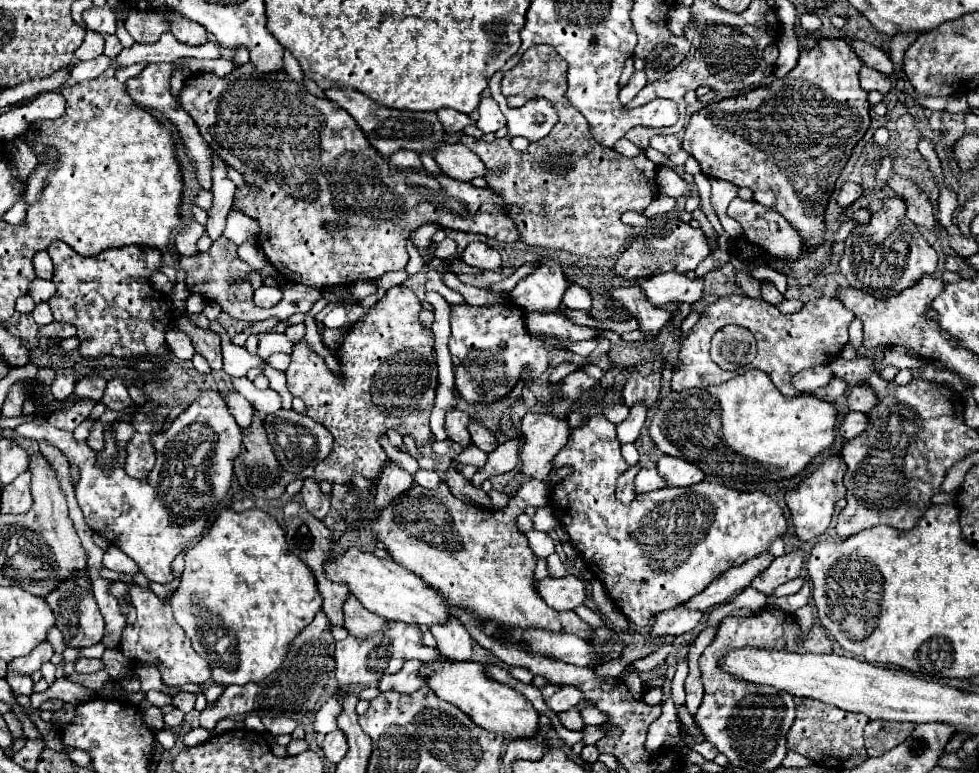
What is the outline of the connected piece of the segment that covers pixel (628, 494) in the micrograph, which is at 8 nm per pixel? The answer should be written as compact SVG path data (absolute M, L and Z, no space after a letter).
M640 464L632 466L630 470L626 470L620 478L618 478L618 486L616 486L616 498L622 504L630 504L636 498L636 490L634 490L634 476L640 472Z

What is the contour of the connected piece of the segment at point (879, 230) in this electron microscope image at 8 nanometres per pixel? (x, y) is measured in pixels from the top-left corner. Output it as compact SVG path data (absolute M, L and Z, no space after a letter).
M884 196L882 208L872 214L870 224L858 224L846 240L840 258L840 274L846 276L852 288L864 290L874 298L898 296L898 292L912 288L920 276L934 274L938 252L922 236L918 226L906 216L906 204L900 198Z

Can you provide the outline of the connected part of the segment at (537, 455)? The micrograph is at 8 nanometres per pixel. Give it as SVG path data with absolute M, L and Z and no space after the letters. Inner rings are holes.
M528 412L522 418L522 434L526 438L520 450L522 476L538 476L546 482L552 470L552 460L568 442L570 432L572 428L568 426L568 420L550 414Z

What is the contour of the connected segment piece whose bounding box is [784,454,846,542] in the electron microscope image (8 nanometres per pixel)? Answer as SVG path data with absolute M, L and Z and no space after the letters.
M832 454L830 458L826 458L814 472L810 472L800 484L798 488L786 490L784 498L790 510L790 516L794 520L794 534L800 540L812 540L818 534L826 532L826 528L830 526L832 514L834 514L834 504L836 500L840 500L840 496L846 496L846 488L844 488L844 474L846 474L846 462L842 460L840 454Z

